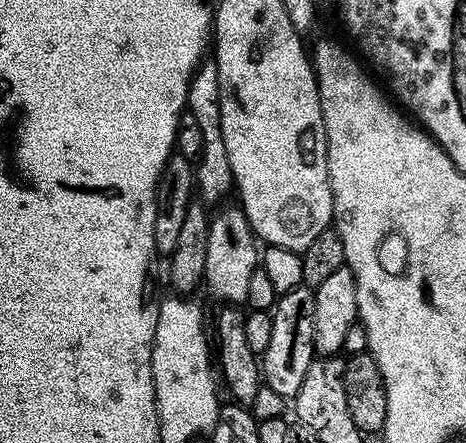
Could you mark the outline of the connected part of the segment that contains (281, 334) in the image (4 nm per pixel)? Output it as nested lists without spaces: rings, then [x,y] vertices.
[[[301,286],[282,292],[271,311],[273,338],[269,340],[269,349],[261,356],[261,375],[269,389],[285,397],[294,397],[298,393],[312,359],[316,358],[313,341],[314,304],[314,290]]]

